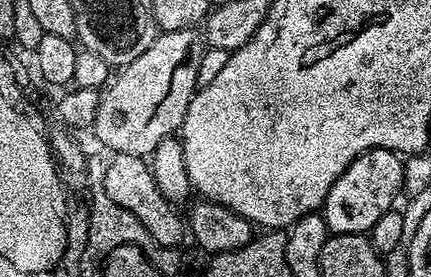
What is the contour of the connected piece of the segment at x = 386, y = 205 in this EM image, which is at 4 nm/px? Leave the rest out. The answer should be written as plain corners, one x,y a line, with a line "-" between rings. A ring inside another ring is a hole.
372,148
363,153
333,183
323,205
328,231
333,234
369,234
375,222
396,204
404,185
405,165
398,153
386,148

